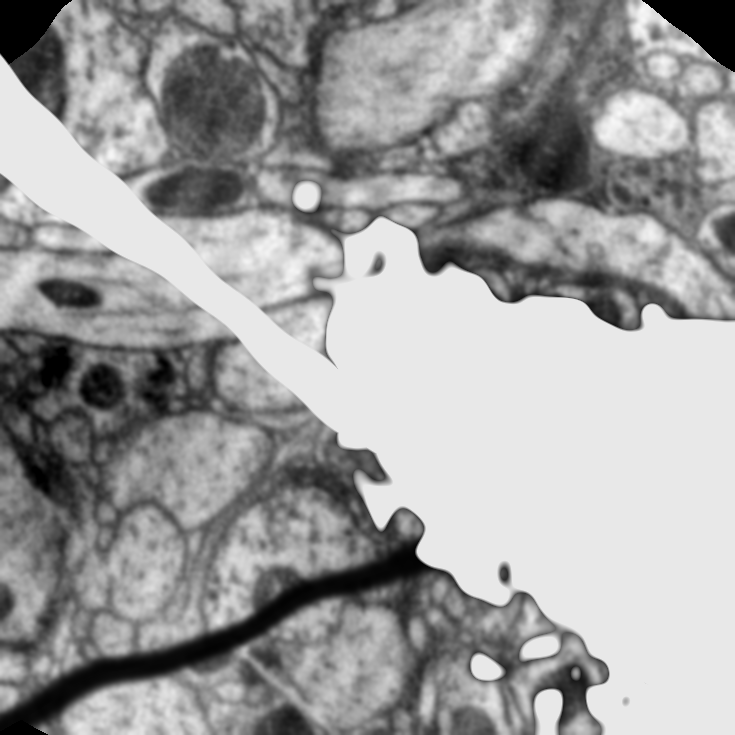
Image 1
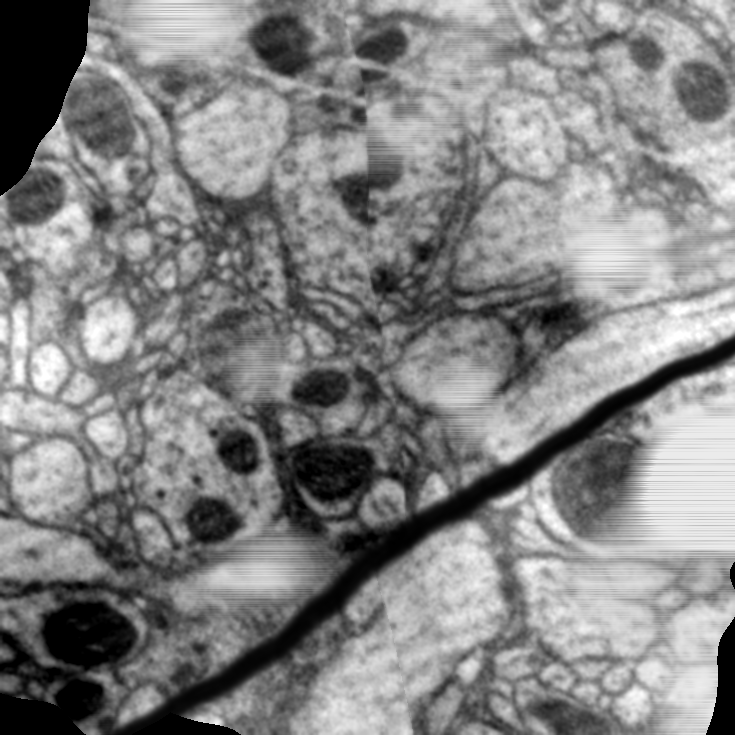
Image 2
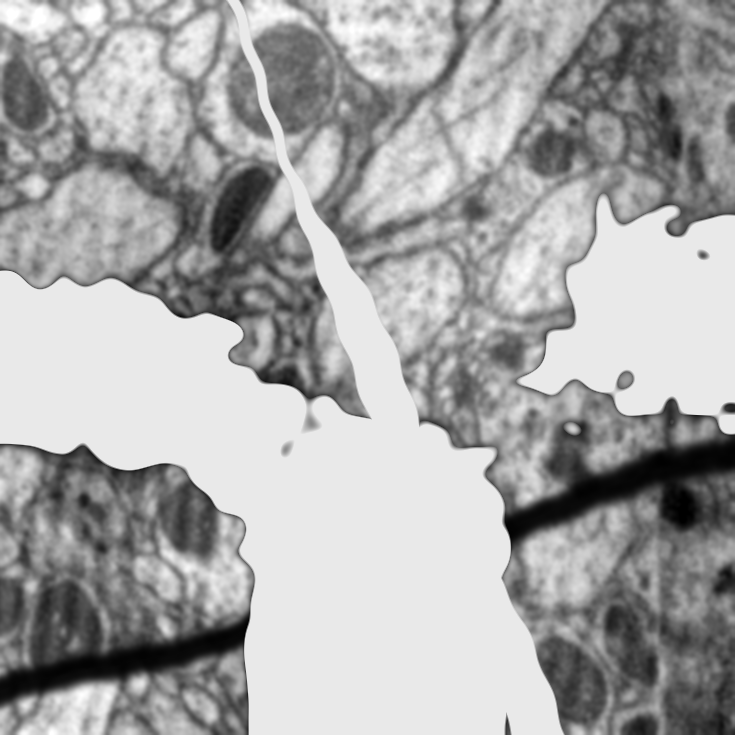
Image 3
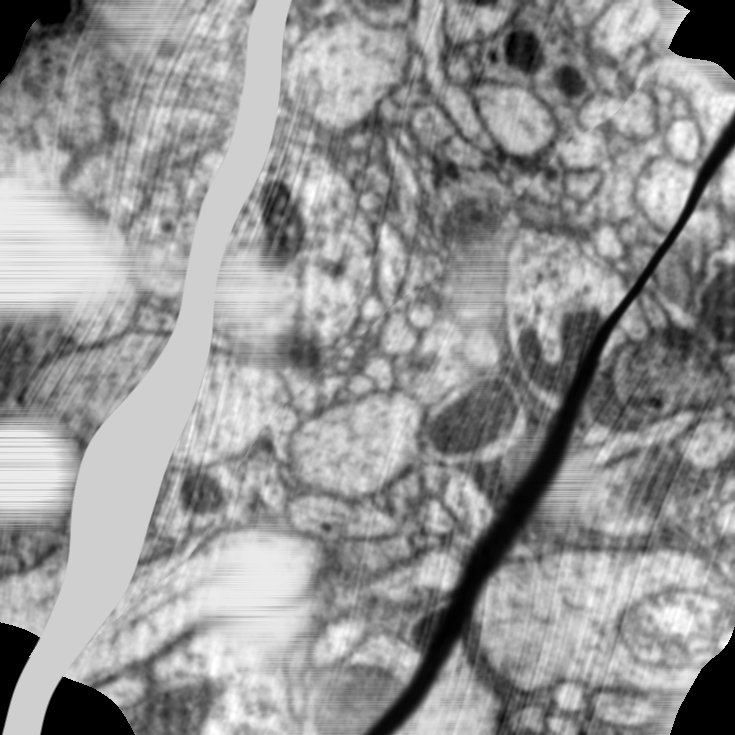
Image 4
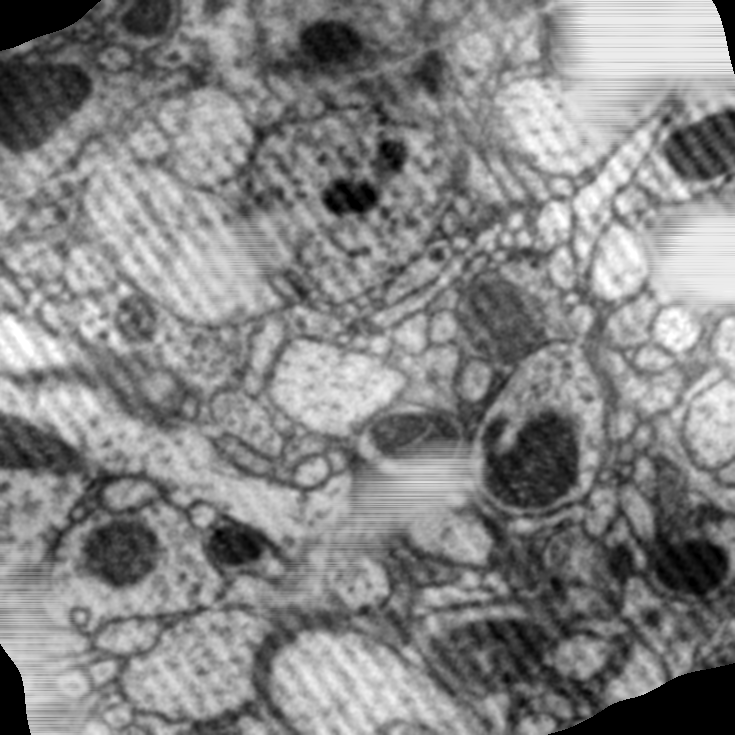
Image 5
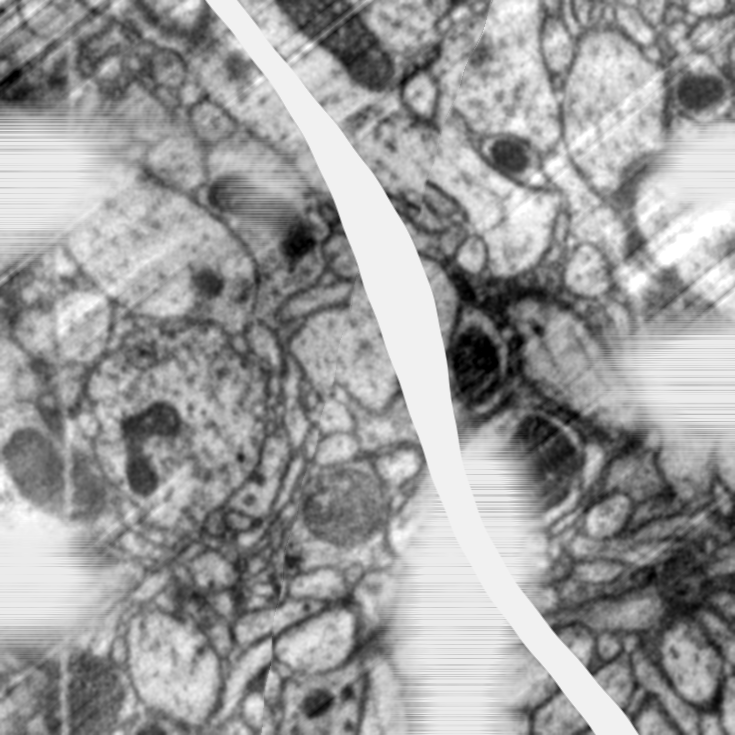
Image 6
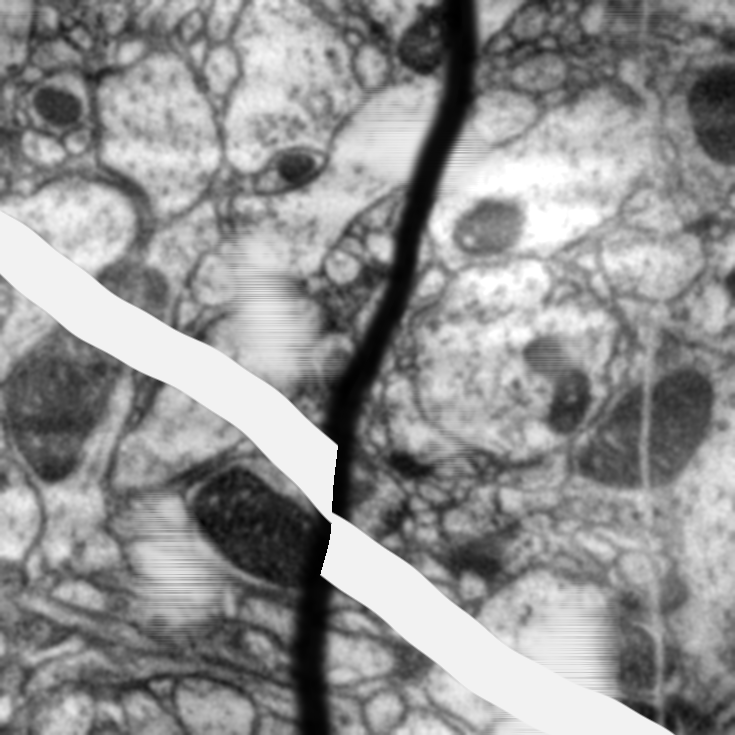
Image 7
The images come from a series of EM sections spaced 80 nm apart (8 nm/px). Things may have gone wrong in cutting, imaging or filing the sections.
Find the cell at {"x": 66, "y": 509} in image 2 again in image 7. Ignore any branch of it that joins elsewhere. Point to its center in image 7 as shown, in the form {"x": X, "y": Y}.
{"x": 216, "y": 716}

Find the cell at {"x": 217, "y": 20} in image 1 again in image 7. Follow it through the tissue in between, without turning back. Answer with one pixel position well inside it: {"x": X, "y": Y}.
{"x": 219, "y": 69}

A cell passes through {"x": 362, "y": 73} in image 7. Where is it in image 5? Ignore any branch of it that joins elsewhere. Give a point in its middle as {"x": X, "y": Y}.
{"x": 124, "y": 496}

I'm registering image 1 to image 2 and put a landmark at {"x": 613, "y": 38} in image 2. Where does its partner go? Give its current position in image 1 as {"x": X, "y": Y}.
{"x": 19, "y": 641}

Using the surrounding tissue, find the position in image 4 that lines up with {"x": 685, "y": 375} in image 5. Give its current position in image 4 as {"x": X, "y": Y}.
{"x": 618, "y": 179}

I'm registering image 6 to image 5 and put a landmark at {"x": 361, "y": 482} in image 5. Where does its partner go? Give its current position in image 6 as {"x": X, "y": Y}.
{"x": 501, "y": 298}

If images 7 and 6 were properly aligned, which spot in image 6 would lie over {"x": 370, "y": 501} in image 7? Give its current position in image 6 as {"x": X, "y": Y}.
{"x": 312, "y": 532}

